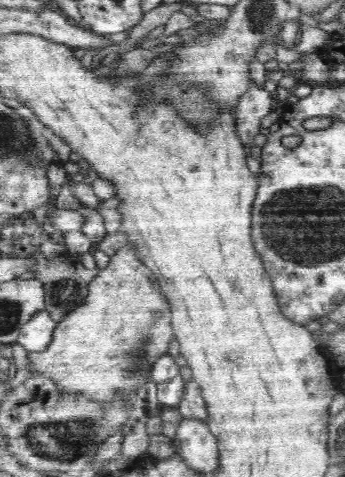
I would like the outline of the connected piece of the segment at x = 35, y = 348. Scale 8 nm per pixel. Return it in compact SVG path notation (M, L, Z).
M48 311L37 312L20 328L17 344L24 346L27 352L42 352L52 342L56 326Z

